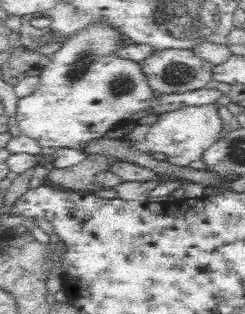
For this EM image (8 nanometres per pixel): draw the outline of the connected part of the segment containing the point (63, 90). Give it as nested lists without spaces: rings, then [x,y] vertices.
[[[89,24],[79,34],[69,38],[57,52],[51,54],[49,61],[38,76],[40,83],[37,90],[18,100],[16,121],[21,133],[37,140],[41,147],[51,147],[56,150],[77,148],[83,151],[86,142],[103,138],[106,132],[122,125],[123,121],[130,122],[130,116],[138,110],[147,108],[155,110],[156,114],[159,114],[184,106],[207,106],[207,104],[216,104],[217,98],[223,95],[217,89],[205,87],[193,92],[185,92],[185,94],[171,94],[171,96],[154,98],[138,63],[123,60],[116,55],[116,50],[121,46],[119,37],[120,34],[117,34],[110,26]]]

